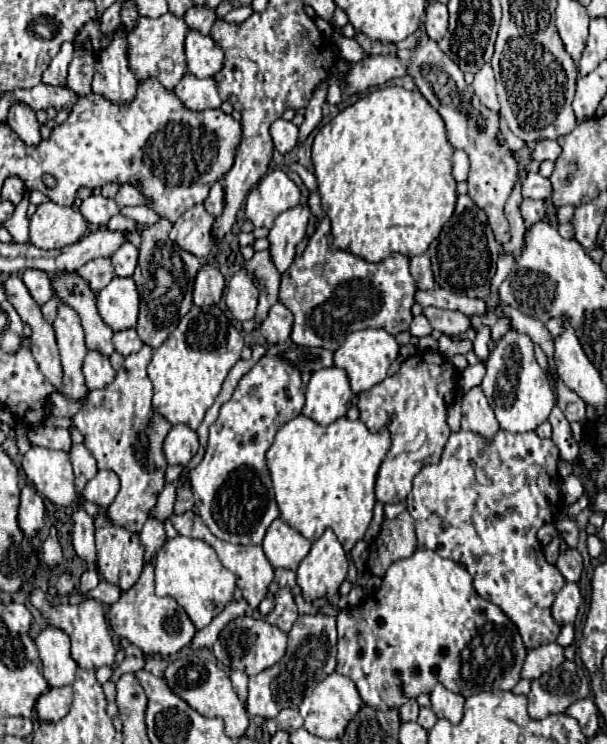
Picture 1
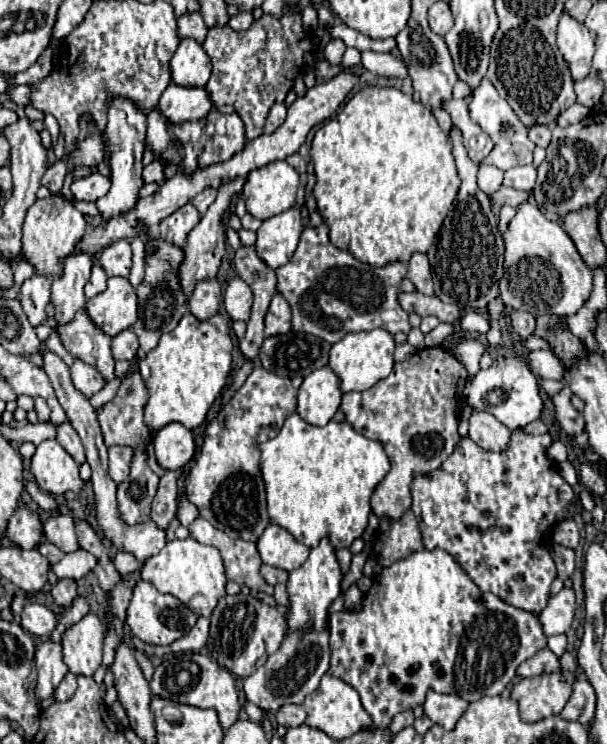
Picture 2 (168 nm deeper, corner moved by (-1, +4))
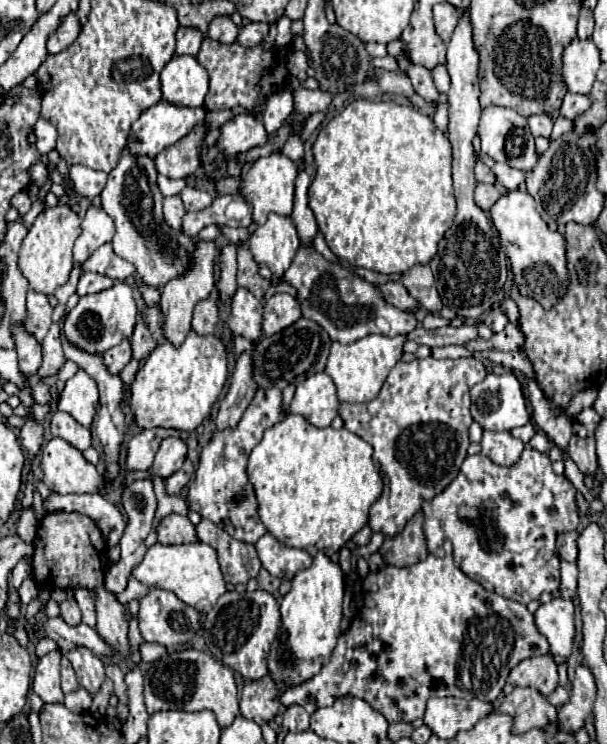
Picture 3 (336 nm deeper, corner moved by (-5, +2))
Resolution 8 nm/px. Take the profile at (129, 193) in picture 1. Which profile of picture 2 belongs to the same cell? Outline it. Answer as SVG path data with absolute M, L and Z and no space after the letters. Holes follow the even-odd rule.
M154 160L152 164L148 164L148 166L144 168L144 172L142 172L142 180L144 180L144 184L160 182L162 176L164 176L164 166L162 166L160 162L156 162L156 160Z

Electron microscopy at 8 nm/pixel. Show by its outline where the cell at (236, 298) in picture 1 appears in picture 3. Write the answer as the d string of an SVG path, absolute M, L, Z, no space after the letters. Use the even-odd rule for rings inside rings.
M238 288L232 298L228 324L234 336L244 336L256 344L262 338L262 302L248 290Z

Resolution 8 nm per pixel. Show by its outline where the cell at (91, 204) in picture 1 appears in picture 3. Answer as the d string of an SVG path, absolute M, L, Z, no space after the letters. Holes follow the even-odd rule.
M70 166L70 180L74 188L88 200L94 200L100 196L102 188L106 186L106 172L90 170L88 166Z

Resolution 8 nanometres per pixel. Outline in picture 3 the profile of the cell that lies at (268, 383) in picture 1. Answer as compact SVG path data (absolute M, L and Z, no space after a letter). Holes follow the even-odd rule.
M278 388L258 390L248 410L244 412L240 424L234 430L216 432L208 446L200 452L200 464L196 470L196 478L188 488L188 510L198 512L202 518L214 522L218 528L228 532L232 538L240 542L254 544L266 528L258 518L258 504L252 484L248 482L246 462L250 450L260 442L266 428L274 426L284 418L282 414L282 392Z

